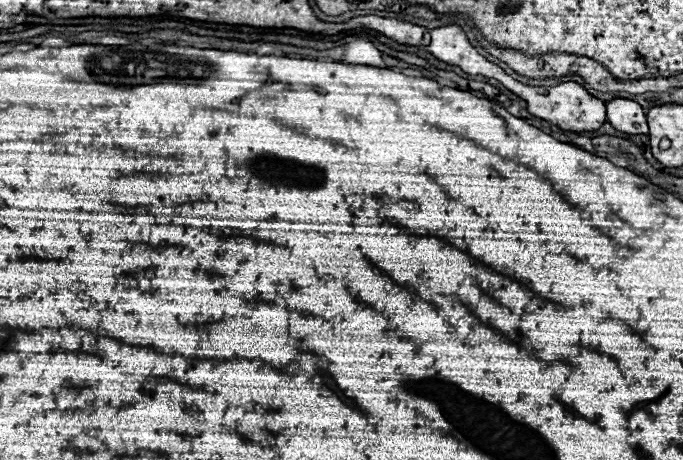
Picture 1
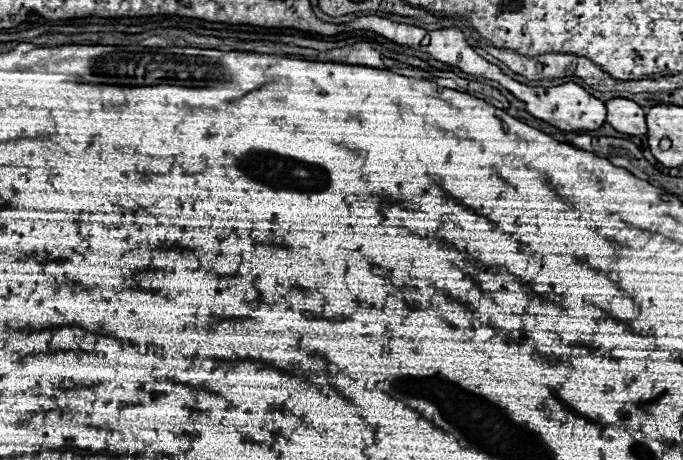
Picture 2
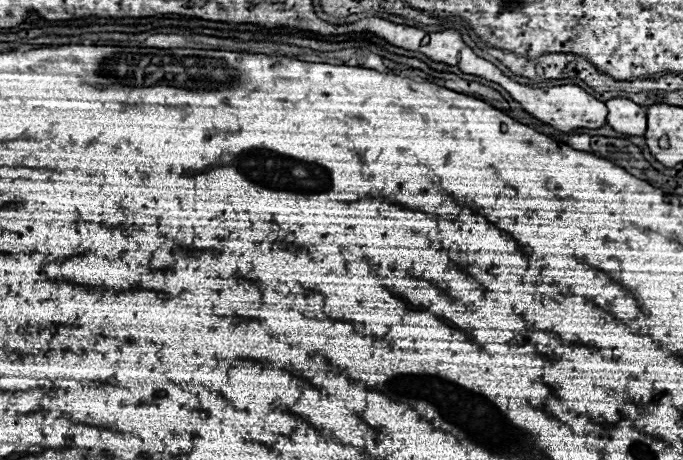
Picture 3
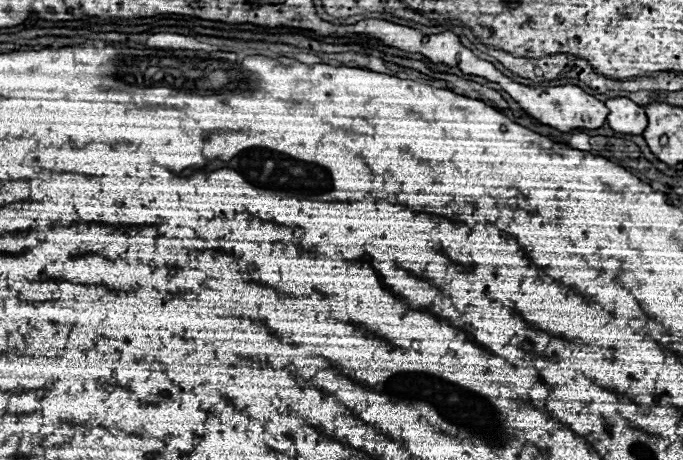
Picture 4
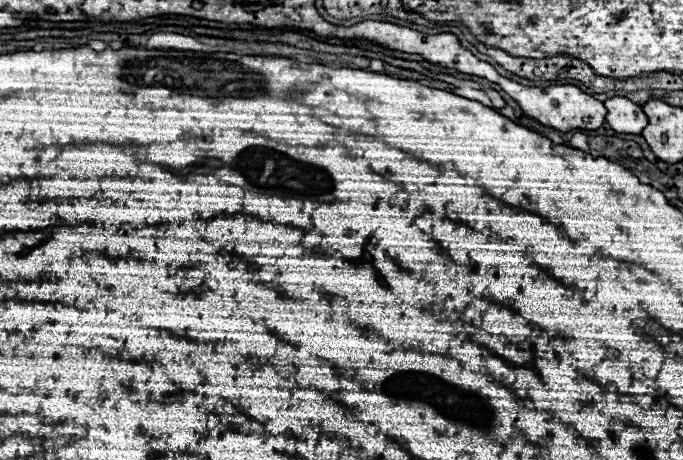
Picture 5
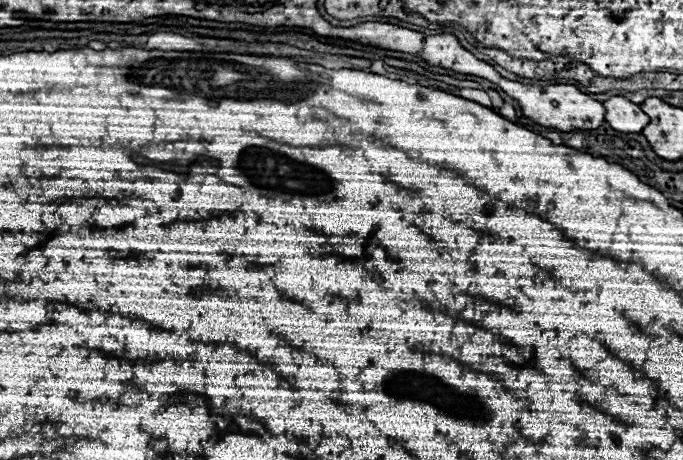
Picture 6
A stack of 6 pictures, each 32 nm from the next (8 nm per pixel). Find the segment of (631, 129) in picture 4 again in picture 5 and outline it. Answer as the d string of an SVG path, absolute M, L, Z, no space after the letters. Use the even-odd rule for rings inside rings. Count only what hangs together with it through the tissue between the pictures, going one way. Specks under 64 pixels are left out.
M610 98L604 102L608 108L606 122L612 126L612 130L622 134L642 134L642 130L648 124L648 118L642 110L642 106L630 102L628 98Z

